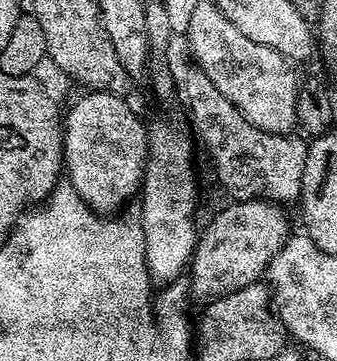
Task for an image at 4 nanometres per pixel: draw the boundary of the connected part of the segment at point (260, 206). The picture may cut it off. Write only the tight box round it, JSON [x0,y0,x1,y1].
[191,200,291,303]

